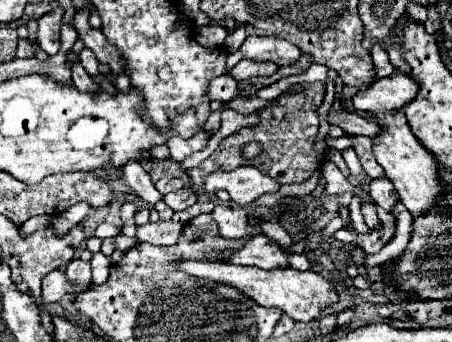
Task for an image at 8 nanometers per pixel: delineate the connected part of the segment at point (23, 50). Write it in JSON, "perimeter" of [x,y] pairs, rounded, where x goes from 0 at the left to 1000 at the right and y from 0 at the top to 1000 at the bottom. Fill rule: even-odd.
{"perimeter":[[[42,114],[35,146],[40,170],[62,173],[73,170],[77,161],[80,135],[62,120],[62,114]]]}

